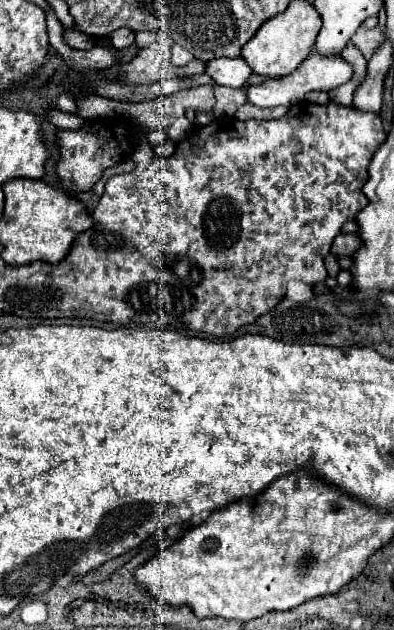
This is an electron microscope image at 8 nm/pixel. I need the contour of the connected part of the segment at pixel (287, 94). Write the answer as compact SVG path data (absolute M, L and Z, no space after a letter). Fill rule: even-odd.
M314 52L308 54L308 60L302 62L294 74L288 74L280 80L268 80L258 86L246 86L246 102L258 108L276 108L276 106L286 106L292 108L298 102L304 102L304 94L312 90L332 90L340 84L346 84L352 76L352 68L338 56L338 58L318 58Z

